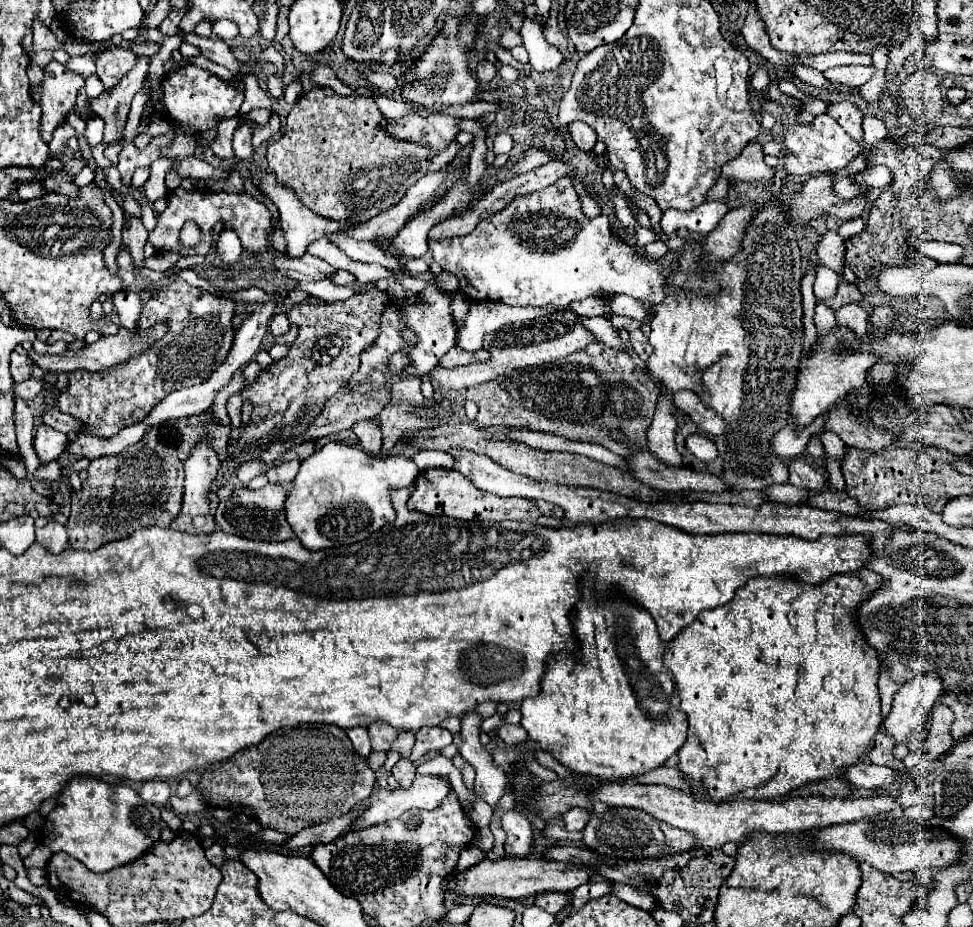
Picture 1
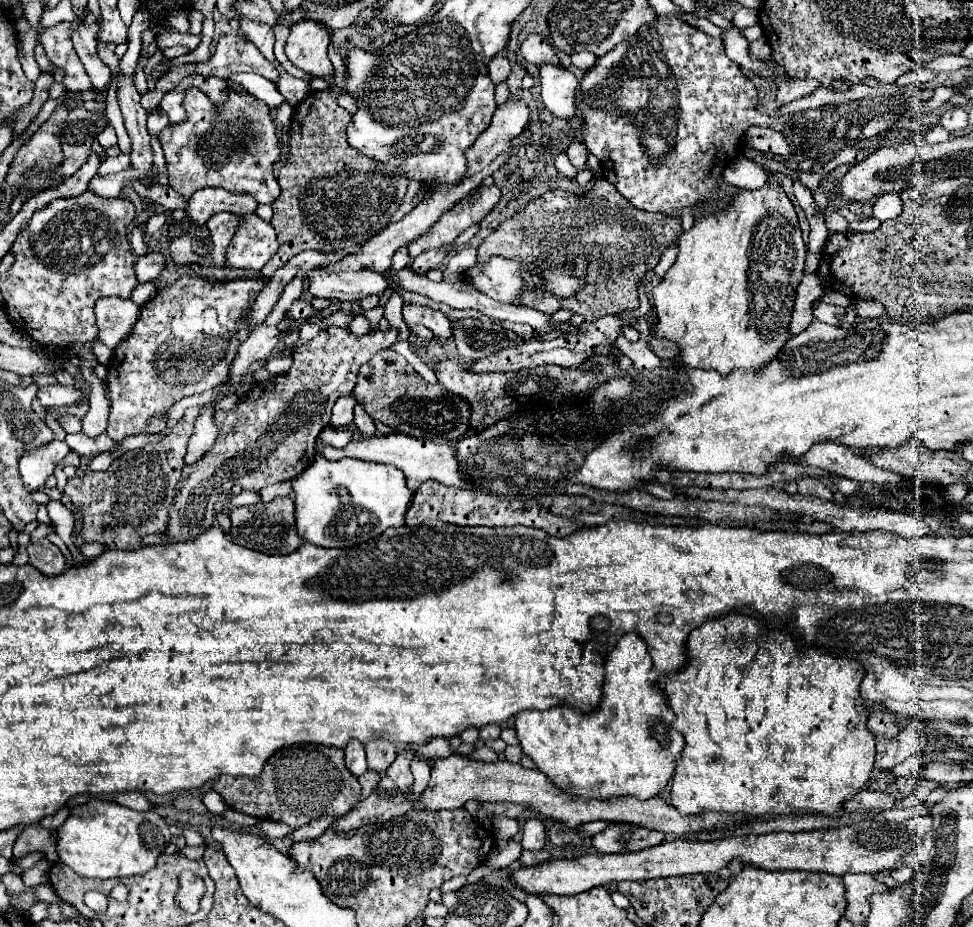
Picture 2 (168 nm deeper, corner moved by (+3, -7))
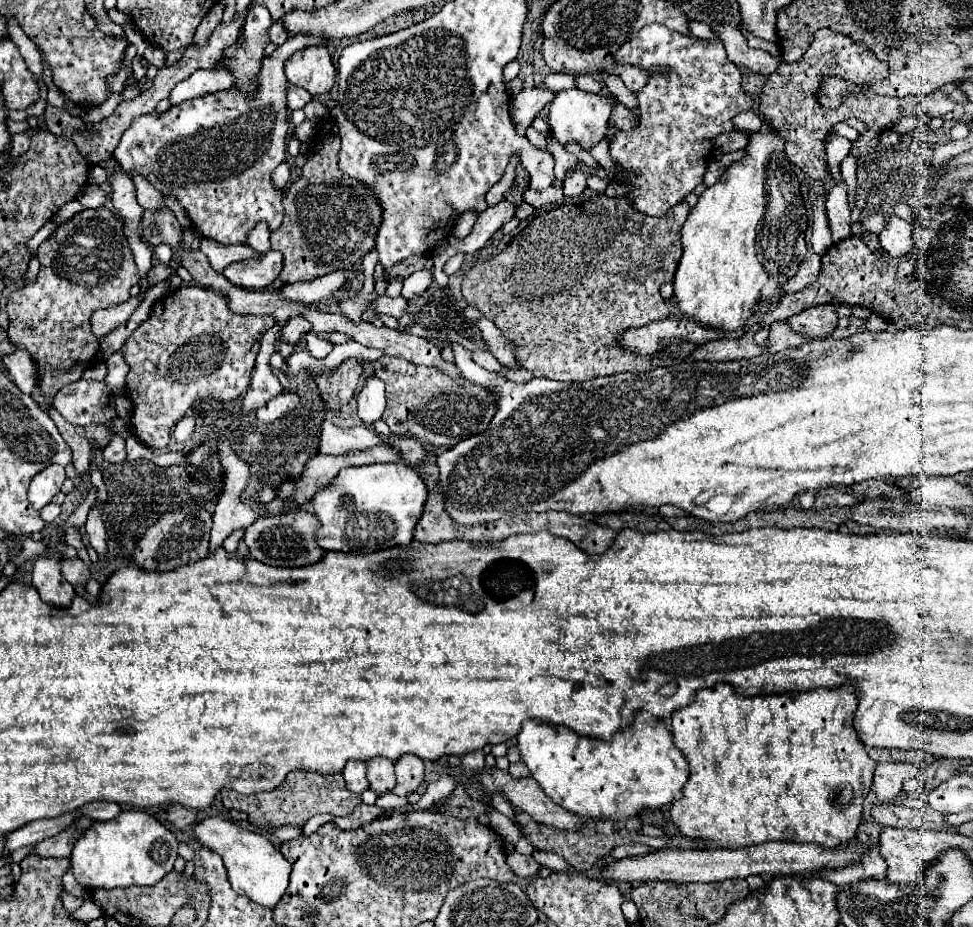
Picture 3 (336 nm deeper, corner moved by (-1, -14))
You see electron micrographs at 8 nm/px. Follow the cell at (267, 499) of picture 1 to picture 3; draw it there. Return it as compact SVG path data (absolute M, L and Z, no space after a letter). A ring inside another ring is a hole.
M293 509L275 517L257 519L245 529L245 543L249 547L249 555L273 567L303 567L315 563L323 557L323 549L315 543L317 525L317 517L313 513L307 513L305 509Z

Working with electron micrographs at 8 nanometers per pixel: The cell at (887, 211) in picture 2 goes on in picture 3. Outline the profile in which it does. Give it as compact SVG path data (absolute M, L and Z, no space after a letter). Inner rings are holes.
M885 215L885 229L879 233L879 243L889 251L889 255L899 257L905 255L911 249L911 225L897 217L897 215Z

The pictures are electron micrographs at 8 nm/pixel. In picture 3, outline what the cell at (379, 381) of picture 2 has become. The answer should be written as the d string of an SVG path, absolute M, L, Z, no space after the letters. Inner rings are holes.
M399 357L375 361L375 375L385 383L387 409L385 423L397 437L415 437L435 449L449 449L461 439L479 435L487 429L497 407L481 385L467 379L449 379L435 367L419 367Z

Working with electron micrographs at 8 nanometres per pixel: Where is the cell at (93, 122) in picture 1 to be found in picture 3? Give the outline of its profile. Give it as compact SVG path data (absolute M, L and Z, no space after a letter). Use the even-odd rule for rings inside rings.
M295 35L287 39L281 47L273 51L271 57L263 59L263 67L257 75L257 93L251 97L247 97L241 89L235 87L229 91L217 91L203 97L187 99L171 107L163 115L149 113L145 115L145 119L135 119L133 125L123 133L117 149L113 151L113 157L123 165L127 173L131 169L137 169L155 185L157 191L161 191L163 195L177 197L177 201L193 221L195 229L207 239L215 239L223 245L245 243L247 231L251 231L259 221L267 221L269 229L275 231L283 221L283 191L273 185L271 173L287 159L285 143L289 135L289 109L285 99L287 79L283 65L285 59L291 57L295 51L319 43L325 41L307 35Z

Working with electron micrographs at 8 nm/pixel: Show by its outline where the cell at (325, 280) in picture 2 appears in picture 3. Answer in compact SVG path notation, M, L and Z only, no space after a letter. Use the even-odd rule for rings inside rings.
M383 293L383 295L375 295L375 299L369 303L369 307L383 315L401 317L407 309L407 301L403 297L389 297L387 293Z

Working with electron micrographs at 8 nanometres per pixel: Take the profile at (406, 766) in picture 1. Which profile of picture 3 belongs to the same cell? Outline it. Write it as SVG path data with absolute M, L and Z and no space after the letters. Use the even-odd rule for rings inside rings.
M403 755L395 763L395 775L397 775L397 785L395 785L393 793L411 795L423 783L423 761L417 759L415 755Z

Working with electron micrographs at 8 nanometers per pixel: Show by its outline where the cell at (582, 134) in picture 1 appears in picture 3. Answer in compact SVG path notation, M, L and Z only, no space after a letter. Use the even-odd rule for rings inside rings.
M571 169L571 171L567 171L565 181L563 181L565 195L567 195L567 197L581 195L581 193L583 193L583 189L587 187L587 185L585 185L585 181L587 181L587 175L585 175L581 169Z

